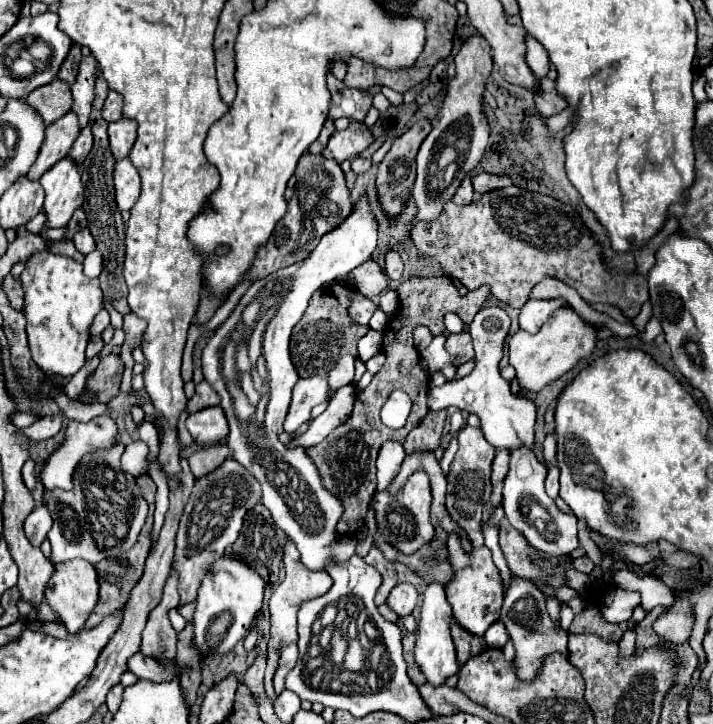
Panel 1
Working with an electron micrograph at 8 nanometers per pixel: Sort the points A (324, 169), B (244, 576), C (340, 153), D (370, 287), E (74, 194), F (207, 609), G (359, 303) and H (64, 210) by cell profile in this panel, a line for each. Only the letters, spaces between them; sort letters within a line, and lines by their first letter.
A
B F
C
D
E H
G

